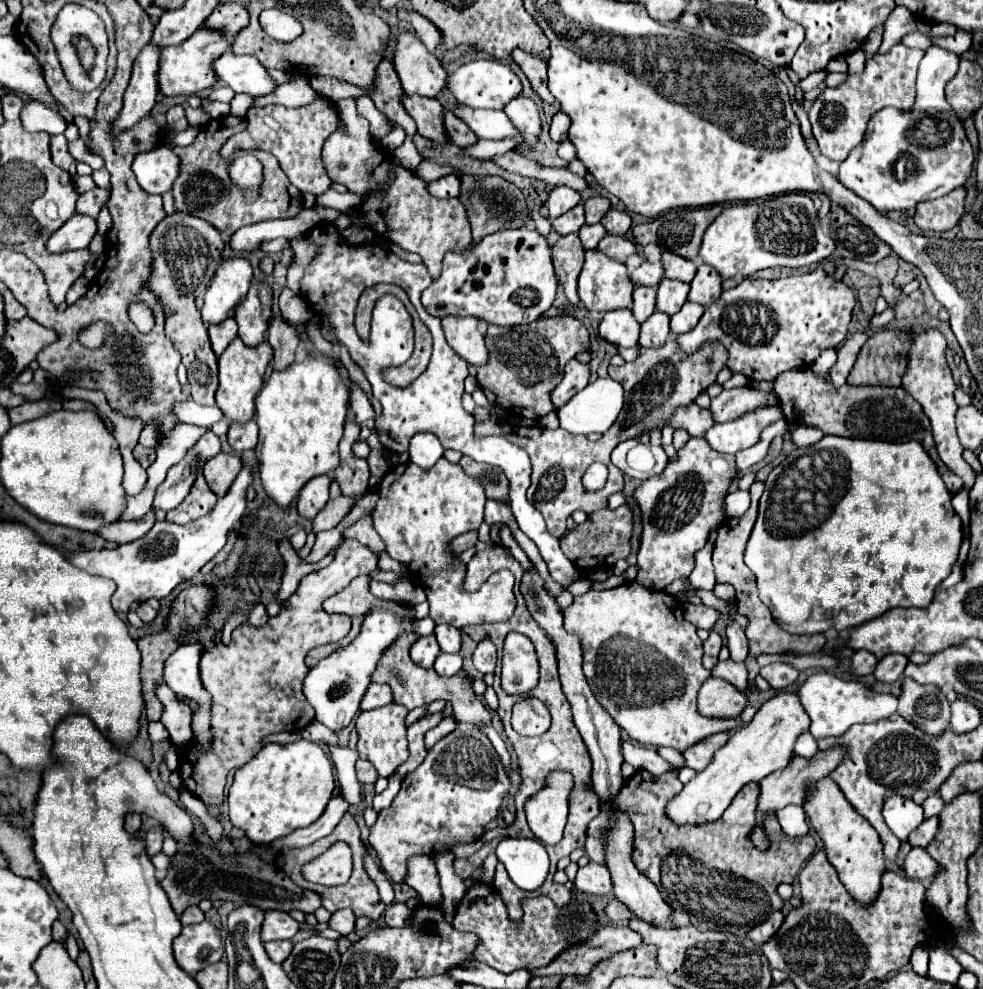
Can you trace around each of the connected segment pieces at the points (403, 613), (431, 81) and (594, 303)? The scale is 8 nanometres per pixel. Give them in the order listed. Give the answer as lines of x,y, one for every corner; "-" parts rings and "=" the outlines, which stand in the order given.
368,575
356,577
356,579
352,579
352,583
344,591
328,597
324,601
324,611
326,613
344,613
344,615
348,615
352,619
352,629
350,629
348,637
344,637
338,643
332,643
330,647
312,649
312,653
308,653
308,657
306,657
306,665
314,667
318,661
328,657
332,651
348,645
360,633
364,617
368,613
372,613
374,609
388,609
388,611
396,613
398,617
412,617
412,609
410,607
394,605
392,601
384,601
384,599
374,597
370,593
370,577
=
404,31
398,35
392,63
404,93
436,97
444,89
448,73
440,65
438,57
428,53
414,33
=
598,249
586,251
586,261
584,261
584,267
578,275
578,297
586,309
606,313
606,311
631,308
632,291
634,291
634,283
630,281
624,263
606,257

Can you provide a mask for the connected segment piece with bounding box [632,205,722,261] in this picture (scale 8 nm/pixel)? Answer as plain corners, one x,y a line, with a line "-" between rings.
714,205
714,207
702,207
702,209
670,209
666,213
662,213
660,217
656,217
650,223
644,225
636,225
632,229
634,241
638,245
648,245
648,243
660,243
662,249
672,251
676,255
688,257
690,261
698,261
698,251
700,251
700,243
702,243
702,235
708,227
708,223
712,223
716,219
716,215
722,211
722,205

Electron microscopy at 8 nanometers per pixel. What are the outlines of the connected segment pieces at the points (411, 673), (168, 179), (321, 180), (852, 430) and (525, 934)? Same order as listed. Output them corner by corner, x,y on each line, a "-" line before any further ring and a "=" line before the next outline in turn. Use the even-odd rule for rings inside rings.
402,633
380,657
376,671
372,673
372,681
386,683
392,689
394,703
404,705
409,711
422,705
429,705
435,700
443,699
454,707
454,717
458,723
470,723
470,725
488,725
490,723
490,711
484,707
480,699
476,699
472,685
468,681
468,675
464,669
460,669
452,677
440,677
434,669
422,669
420,665
414,665
410,659
410,643
414,643
418,635
414,633
-
380,663
388,663
386,671
380,671
=
160,145
160,149
136,155
132,171
146,193
164,195
172,189
172,183
180,173
180,157
172,147
=
318,99
298,109
288,109
282,105
266,105
260,109
250,109
248,127
242,133
228,139
220,153
224,153
224,157
230,157
232,151
240,149
270,151
274,157
278,157
280,167
284,169
284,173
288,175
290,183
296,189
300,189
302,193
322,195
334,183
328,177
326,167
322,163
322,147
324,141
334,133
336,123
338,123
338,111
334,103
328,103
328,99
=
794,369
778,375
774,381
774,391
778,395
778,407
784,413
786,423
790,425
810,425
818,427
824,435
838,435
838,437
852,437
852,439
878,439
878,441
908,441
916,439
922,441
926,453
938,467
942,481
946,483
950,493
956,493
964,487
964,481
954,475
940,459
934,447
934,439
930,433
928,417
924,415
918,401
910,397
908,391
902,387
870,387
870,385
848,385
834,387
830,377
818,377
812,369
=
474,883
466,889
464,897
456,905
452,923
458,931
474,931
480,937
480,949
476,949
476,959
500,973
546,967
564,949
588,941
598,931
598,915
588,903
578,903
578,907
556,907
550,897
526,899
524,917
520,921
512,921
500,893
486,883
-
470,893
474,893
474,897
470,897

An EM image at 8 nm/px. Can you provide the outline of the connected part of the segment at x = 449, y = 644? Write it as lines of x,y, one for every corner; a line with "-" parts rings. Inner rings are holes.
436,625
436,631
434,631
438,643
440,643
440,649
444,653
458,653
460,647
462,647
462,637
460,637
460,629
452,627
452,625

